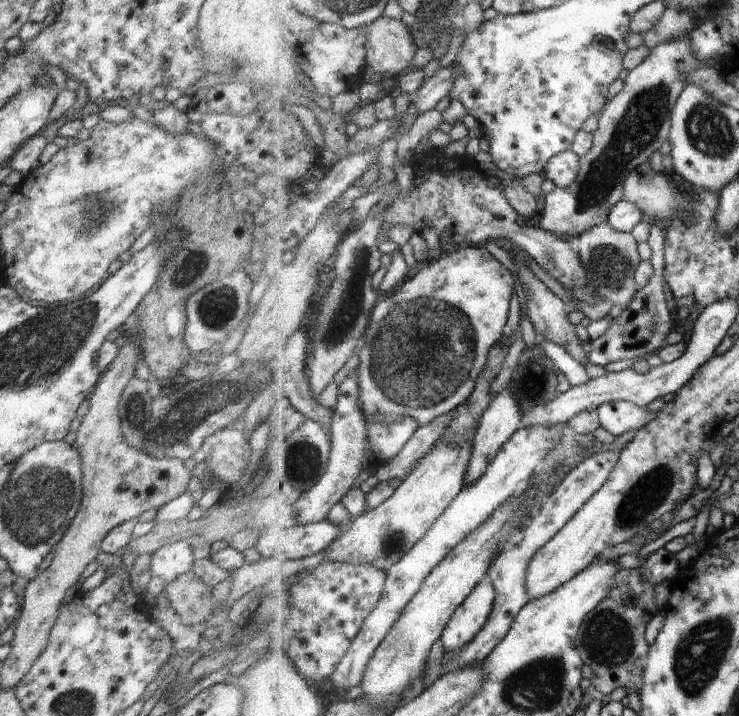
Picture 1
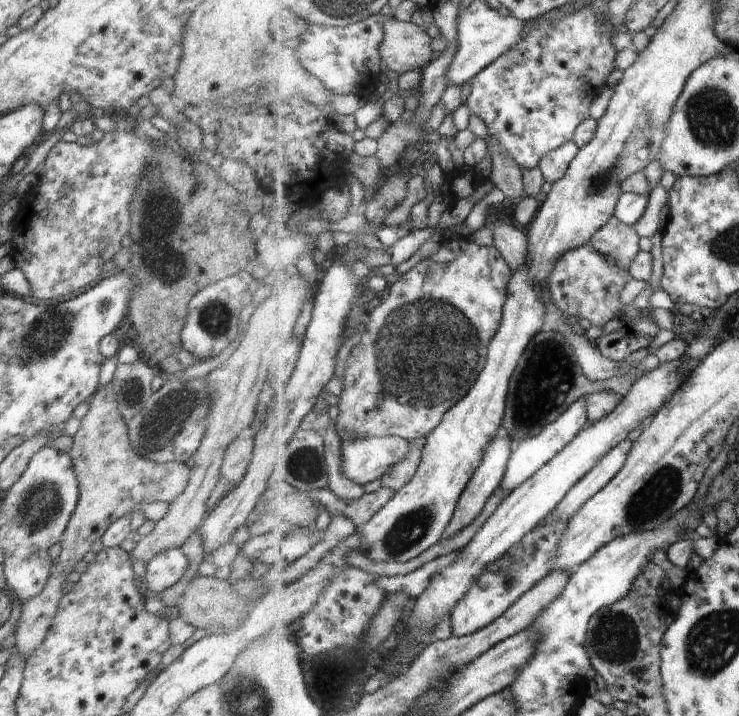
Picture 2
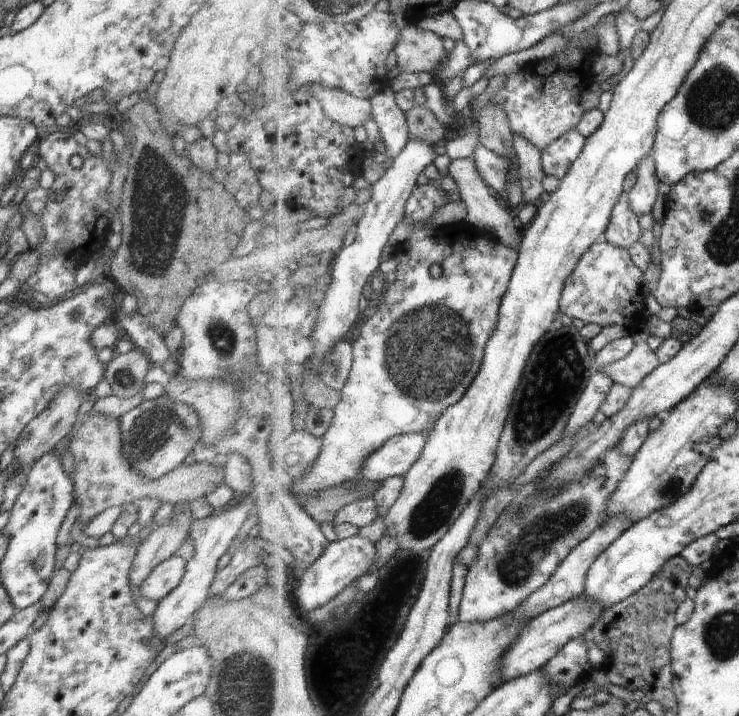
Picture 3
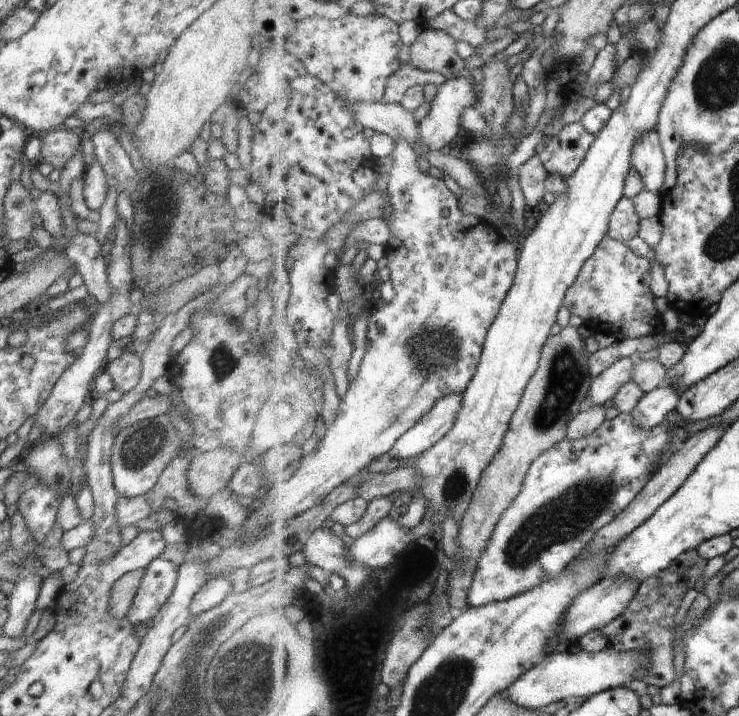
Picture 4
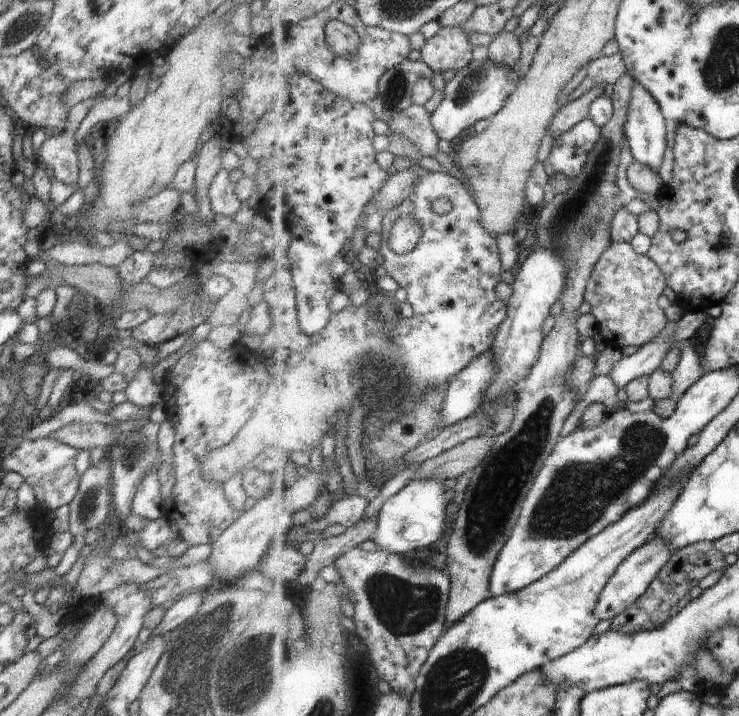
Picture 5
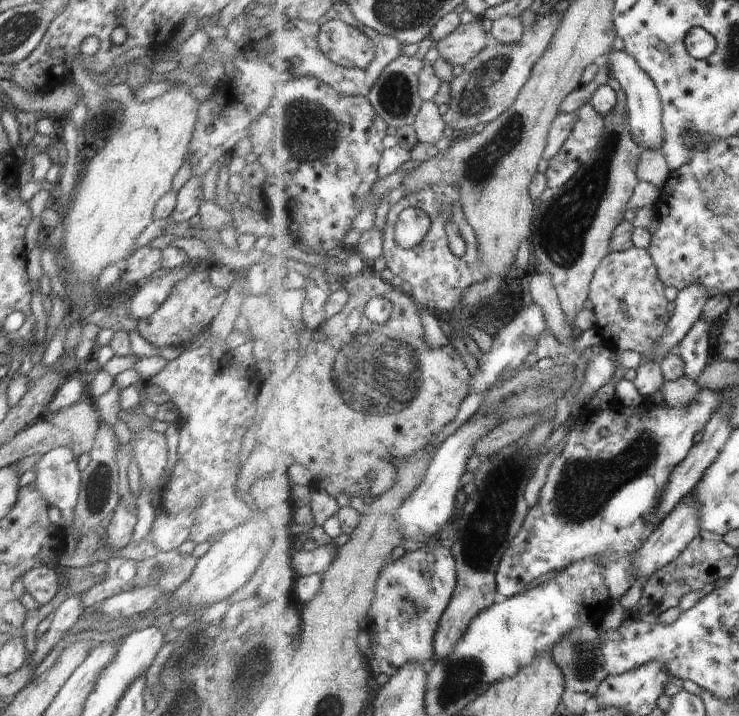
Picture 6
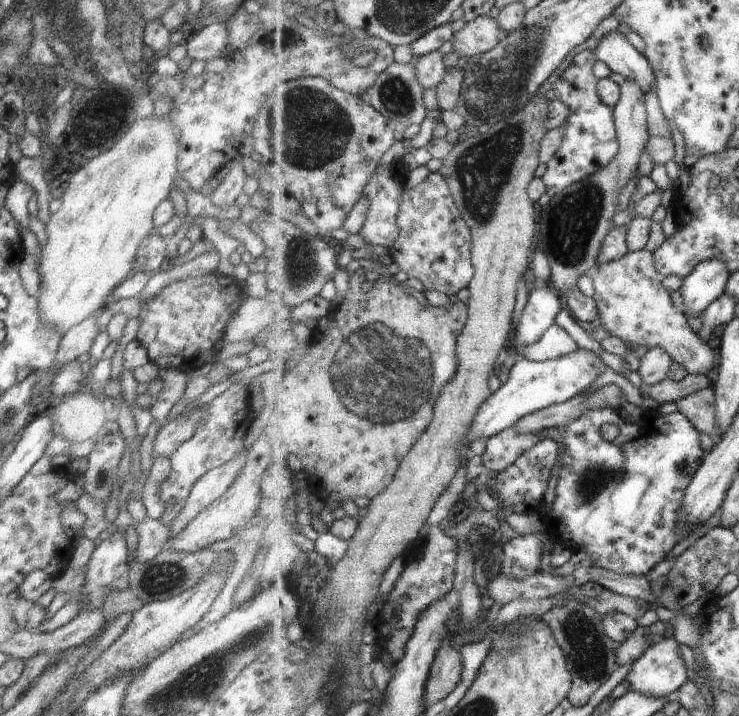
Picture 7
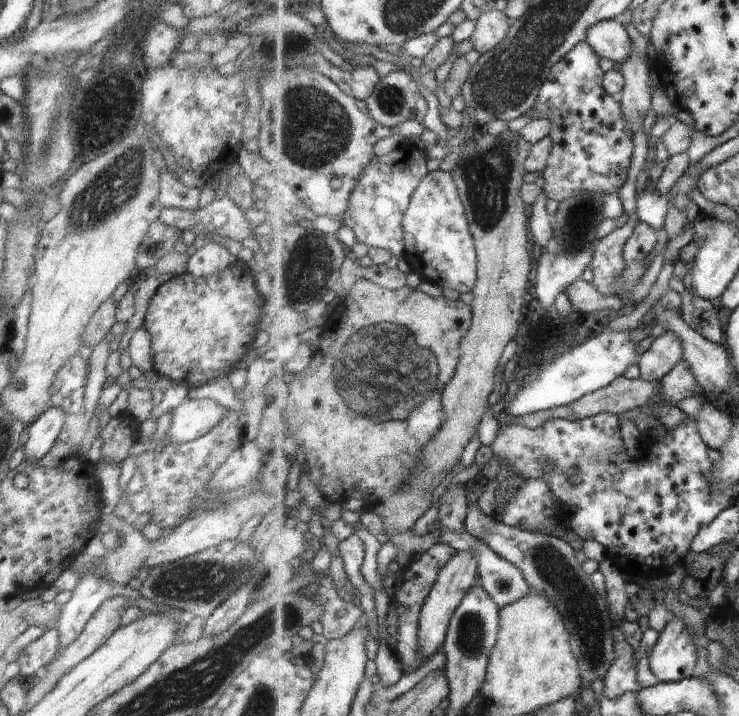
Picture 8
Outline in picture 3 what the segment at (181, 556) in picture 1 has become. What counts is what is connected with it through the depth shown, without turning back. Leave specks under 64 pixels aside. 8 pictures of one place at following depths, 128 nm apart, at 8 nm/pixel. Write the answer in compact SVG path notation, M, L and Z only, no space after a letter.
M180 556L160 562L140 586L140 603L144 598L159 602L180 584L186 570L186 562Z

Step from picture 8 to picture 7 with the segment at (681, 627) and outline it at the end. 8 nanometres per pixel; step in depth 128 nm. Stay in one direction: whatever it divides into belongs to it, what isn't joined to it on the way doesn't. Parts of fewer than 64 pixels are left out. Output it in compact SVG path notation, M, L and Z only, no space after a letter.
M662 635L639 659L634 662L628 676L630 690L640 691L655 697L663 697L680 690L690 680L690 670L682 654L682 646L677 637Z

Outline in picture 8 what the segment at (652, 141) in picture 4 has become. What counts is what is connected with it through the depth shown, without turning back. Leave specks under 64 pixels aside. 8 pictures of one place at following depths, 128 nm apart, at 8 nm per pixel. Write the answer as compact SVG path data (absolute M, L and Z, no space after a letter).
M615 19L596 24L588 33L586 41L601 57L621 64L625 63L633 51L633 40L628 27Z

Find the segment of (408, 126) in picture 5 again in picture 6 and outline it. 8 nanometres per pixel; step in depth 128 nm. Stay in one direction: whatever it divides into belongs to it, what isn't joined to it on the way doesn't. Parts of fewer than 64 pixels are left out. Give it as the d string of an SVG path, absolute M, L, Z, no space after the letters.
M424 101L419 117L414 124L414 132L418 141L437 143L446 135L446 124L444 113L433 101Z

